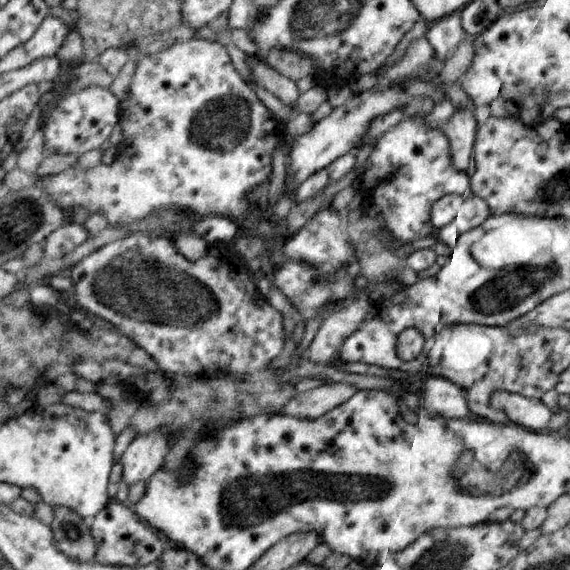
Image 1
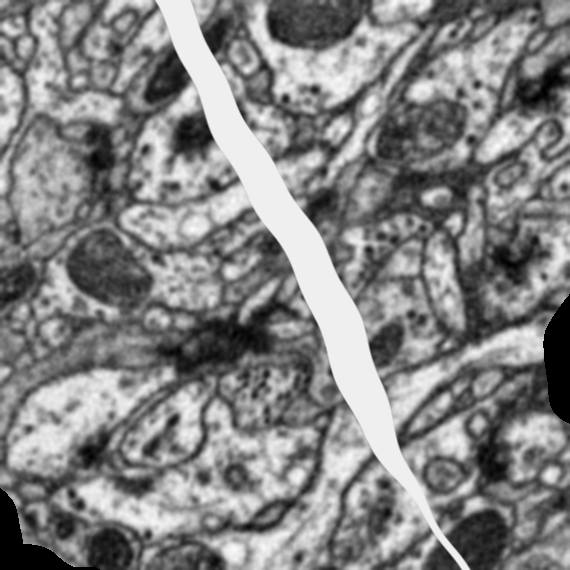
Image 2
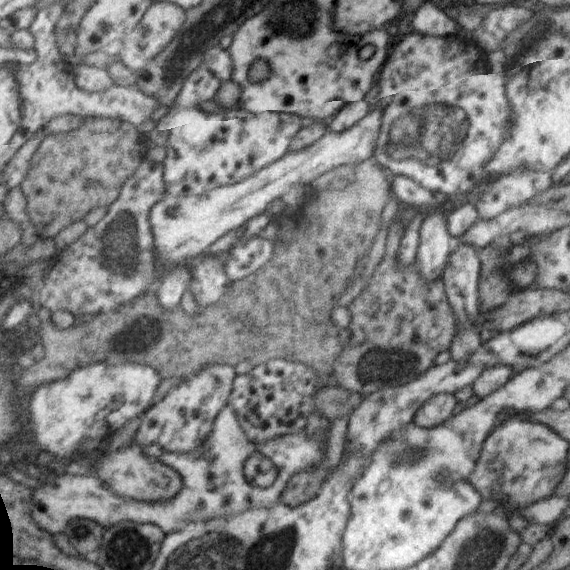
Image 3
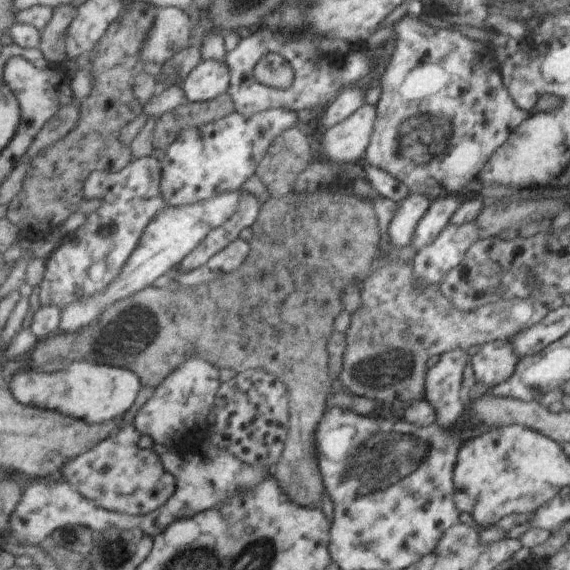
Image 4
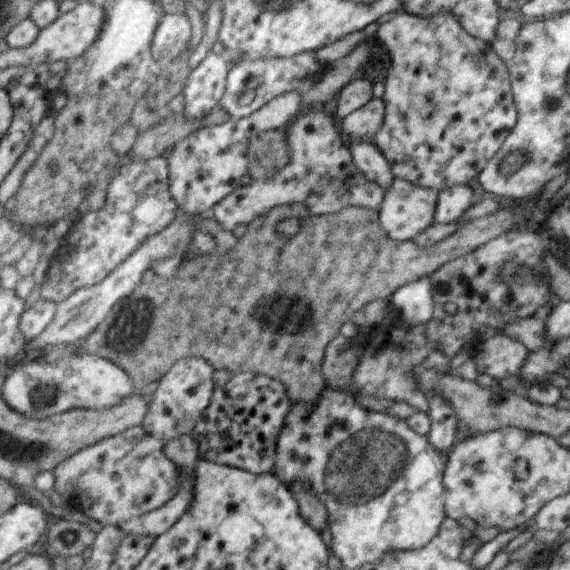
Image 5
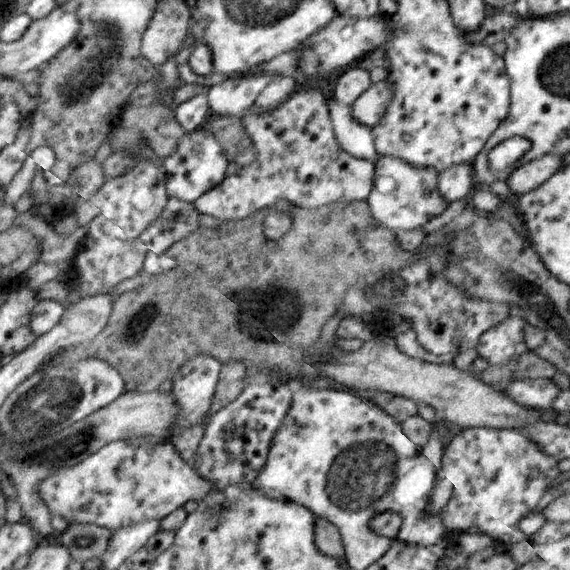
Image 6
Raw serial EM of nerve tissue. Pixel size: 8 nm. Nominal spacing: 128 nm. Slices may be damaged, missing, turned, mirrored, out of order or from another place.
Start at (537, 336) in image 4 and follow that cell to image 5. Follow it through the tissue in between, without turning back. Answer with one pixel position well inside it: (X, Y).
(566, 318)

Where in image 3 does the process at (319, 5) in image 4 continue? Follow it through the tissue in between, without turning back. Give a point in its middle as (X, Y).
(375, 6)

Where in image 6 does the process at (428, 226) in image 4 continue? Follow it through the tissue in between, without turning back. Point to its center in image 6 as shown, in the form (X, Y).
(456, 183)

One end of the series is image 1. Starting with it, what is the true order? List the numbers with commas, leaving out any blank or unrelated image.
1, 2, 3, 4, 5, 6

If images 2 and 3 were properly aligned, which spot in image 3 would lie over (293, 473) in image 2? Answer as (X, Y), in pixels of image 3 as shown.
(316, 464)

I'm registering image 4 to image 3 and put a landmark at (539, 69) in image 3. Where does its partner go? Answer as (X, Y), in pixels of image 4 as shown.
(530, 71)

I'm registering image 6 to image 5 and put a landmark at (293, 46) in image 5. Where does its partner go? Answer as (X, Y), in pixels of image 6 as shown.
(286, 40)

